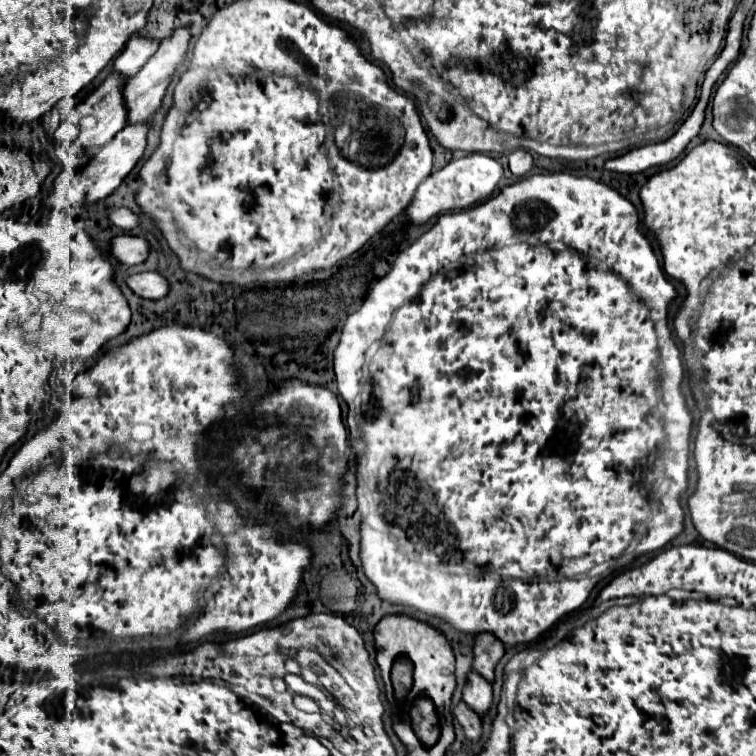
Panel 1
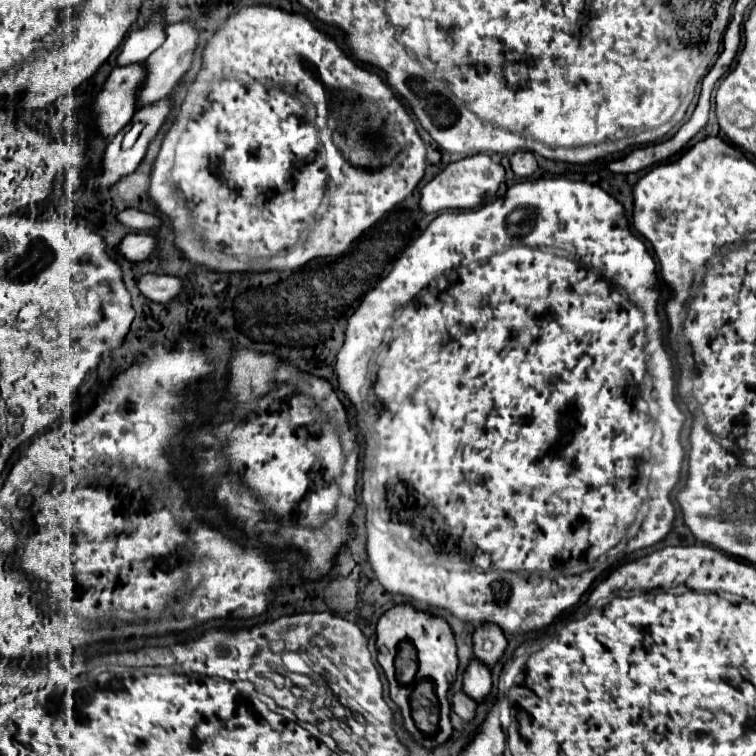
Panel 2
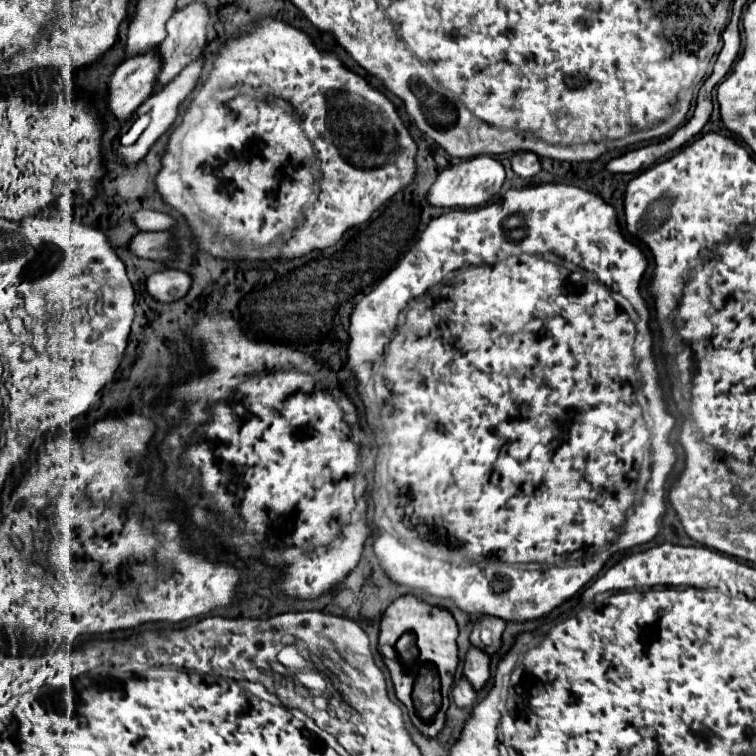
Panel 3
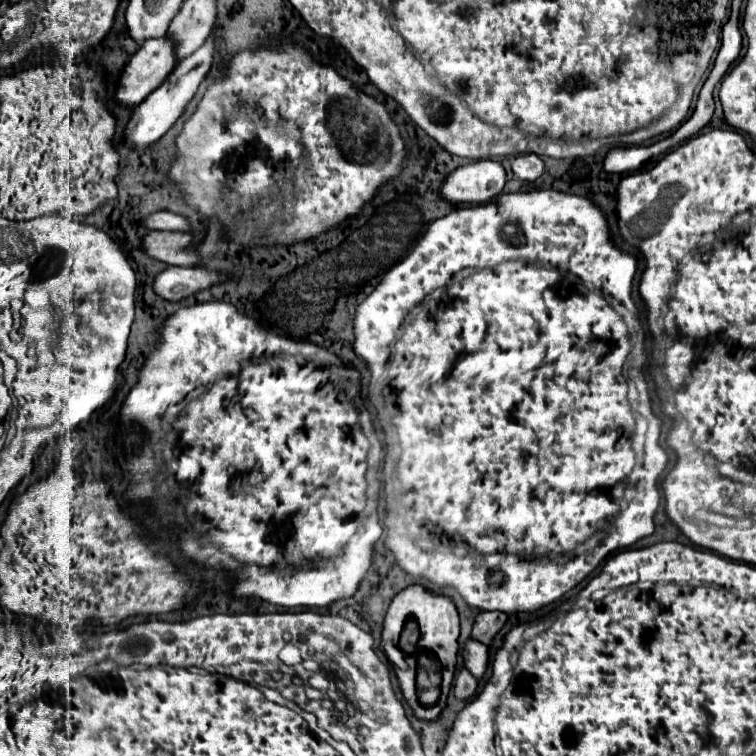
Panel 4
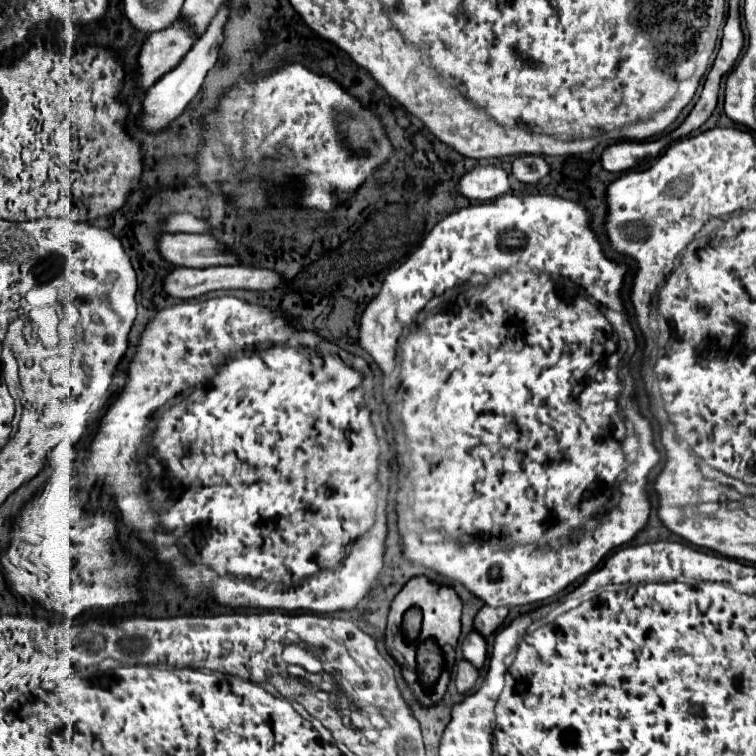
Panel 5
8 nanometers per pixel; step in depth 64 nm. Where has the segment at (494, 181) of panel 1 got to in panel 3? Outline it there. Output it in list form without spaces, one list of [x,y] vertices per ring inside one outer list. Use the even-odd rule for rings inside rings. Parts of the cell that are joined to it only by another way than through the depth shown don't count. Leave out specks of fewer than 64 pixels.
[[[478,156],[472,160],[466,160],[462,164],[456,164],[448,170],[444,170],[438,180],[432,184],[428,202],[432,206],[448,206],[448,208],[476,208],[484,206],[492,196],[498,194],[498,190],[504,184],[504,166],[490,158],[490,156]]]

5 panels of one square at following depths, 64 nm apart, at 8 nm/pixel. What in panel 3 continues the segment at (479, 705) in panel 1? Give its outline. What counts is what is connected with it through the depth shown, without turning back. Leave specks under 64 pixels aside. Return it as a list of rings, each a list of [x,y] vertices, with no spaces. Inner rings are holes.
[[[470,646],[466,660],[464,660],[464,676],[478,690],[488,682],[488,678],[490,678],[490,658],[484,654],[484,650]]]

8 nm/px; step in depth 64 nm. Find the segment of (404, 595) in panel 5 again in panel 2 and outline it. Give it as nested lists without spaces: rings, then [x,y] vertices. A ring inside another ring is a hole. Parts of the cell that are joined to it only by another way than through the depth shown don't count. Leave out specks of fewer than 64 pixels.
[[[402,602],[402,604],[396,604],[394,608],[386,610],[380,620],[378,620],[378,628],[376,628],[376,636],[378,636],[378,646],[386,646],[390,648],[390,654],[394,654],[394,648],[398,646],[398,642],[402,640],[412,640],[416,650],[418,650],[418,678],[422,676],[428,676],[434,680],[436,684],[436,694],[440,698],[440,708],[442,708],[442,714],[440,714],[440,724],[438,724],[438,730],[436,734],[430,736],[430,746],[438,746],[442,742],[448,740],[450,732],[452,732],[452,726],[450,726],[450,720],[448,720],[448,712],[450,712],[450,704],[448,704],[448,690],[454,682],[454,676],[456,676],[456,668],[458,668],[458,658],[456,658],[456,642],[454,642],[454,632],[450,628],[450,624],[446,622],[446,618],[442,616],[432,616],[430,612],[422,612],[422,610],[416,610],[414,606],[410,606],[408,602]]]

